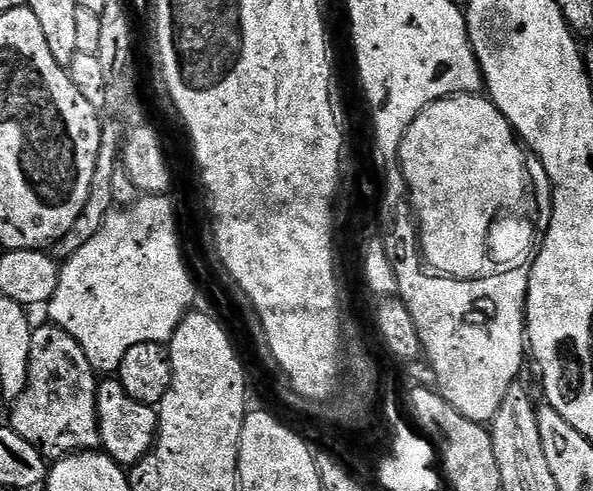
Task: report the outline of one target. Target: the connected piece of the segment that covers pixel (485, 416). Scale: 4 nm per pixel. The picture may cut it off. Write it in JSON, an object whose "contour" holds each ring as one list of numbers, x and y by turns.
{"contour":[[529,273,501,275,486,283,458,285,457,283,433,283,433,279,421,279,417,287,405,287,399,292,411,317,415,317,415,329,419,329,421,350,438,378,437,387,463,417,482,425,495,417,507,389,518,382,521,366,527,359,527,324,525,300,529,298]]}

